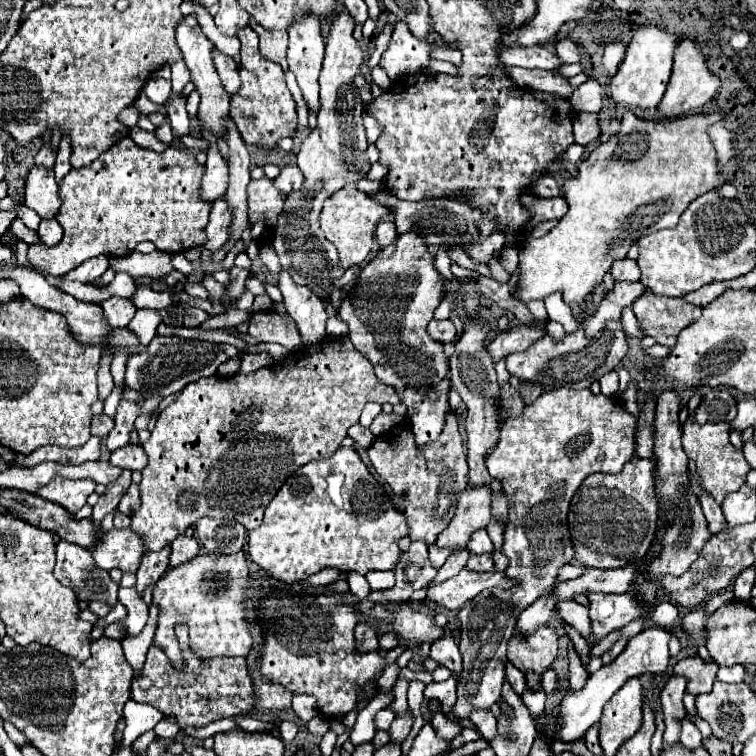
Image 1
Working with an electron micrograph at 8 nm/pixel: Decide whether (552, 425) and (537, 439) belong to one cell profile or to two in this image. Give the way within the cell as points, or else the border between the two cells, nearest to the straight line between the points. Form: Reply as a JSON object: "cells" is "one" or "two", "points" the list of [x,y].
{"cells":"one","points":[[546,434]]}

